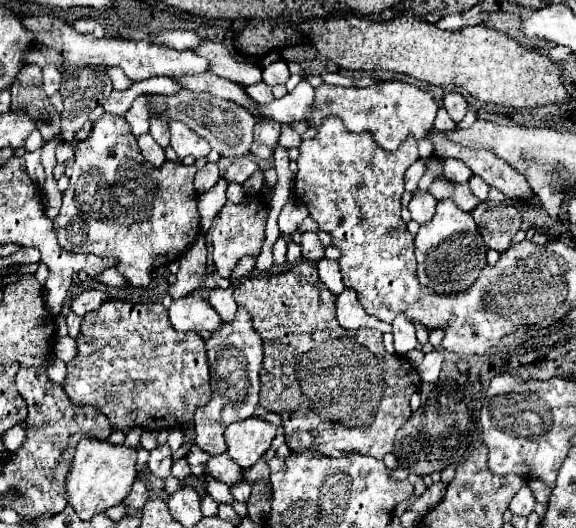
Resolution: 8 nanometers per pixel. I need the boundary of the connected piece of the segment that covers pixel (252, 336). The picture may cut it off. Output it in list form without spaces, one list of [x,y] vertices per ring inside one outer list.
[[[237,308],[237,314],[231,322],[221,322],[221,326],[211,334],[205,346],[211,368],[213,400],[207,406],[197,408],[195,412],[195,444],[207,454],[215,456],[227,452],[227,444],[223,438],[225,428],[231,422],[251,418],[259,404],[259,370],[263,348],[261,336],[255,332],[251,314],[245,308]]]

